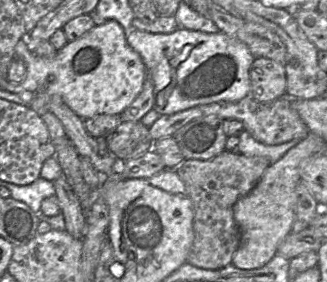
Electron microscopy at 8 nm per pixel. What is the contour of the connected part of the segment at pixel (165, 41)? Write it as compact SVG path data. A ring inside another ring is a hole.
M179 28L171 34L132 29L127 43L142 58L154 86L154 107L160 115L216 102L237 102L250 95L249 71L255 57L243 42L222 32L208 34Z

